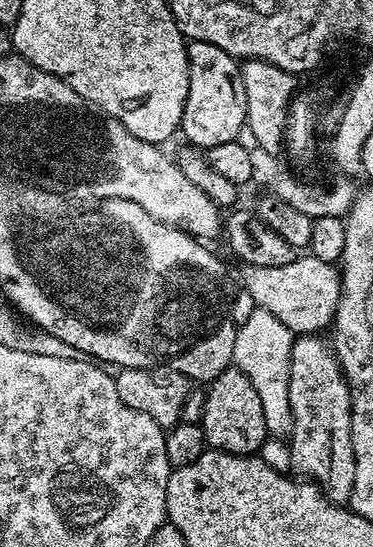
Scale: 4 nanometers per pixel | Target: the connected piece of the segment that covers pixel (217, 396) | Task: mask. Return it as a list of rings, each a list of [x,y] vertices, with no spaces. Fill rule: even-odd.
[[[236,367],[223,371],[223,375],[208,382],[205,389],[205,406],[200,423],[205,436],[205,444],[210,450],[234,453],[248,457],[260,450],[267,439],[263,403],[259,403],[259,391],[247,379],[247,375]]]

